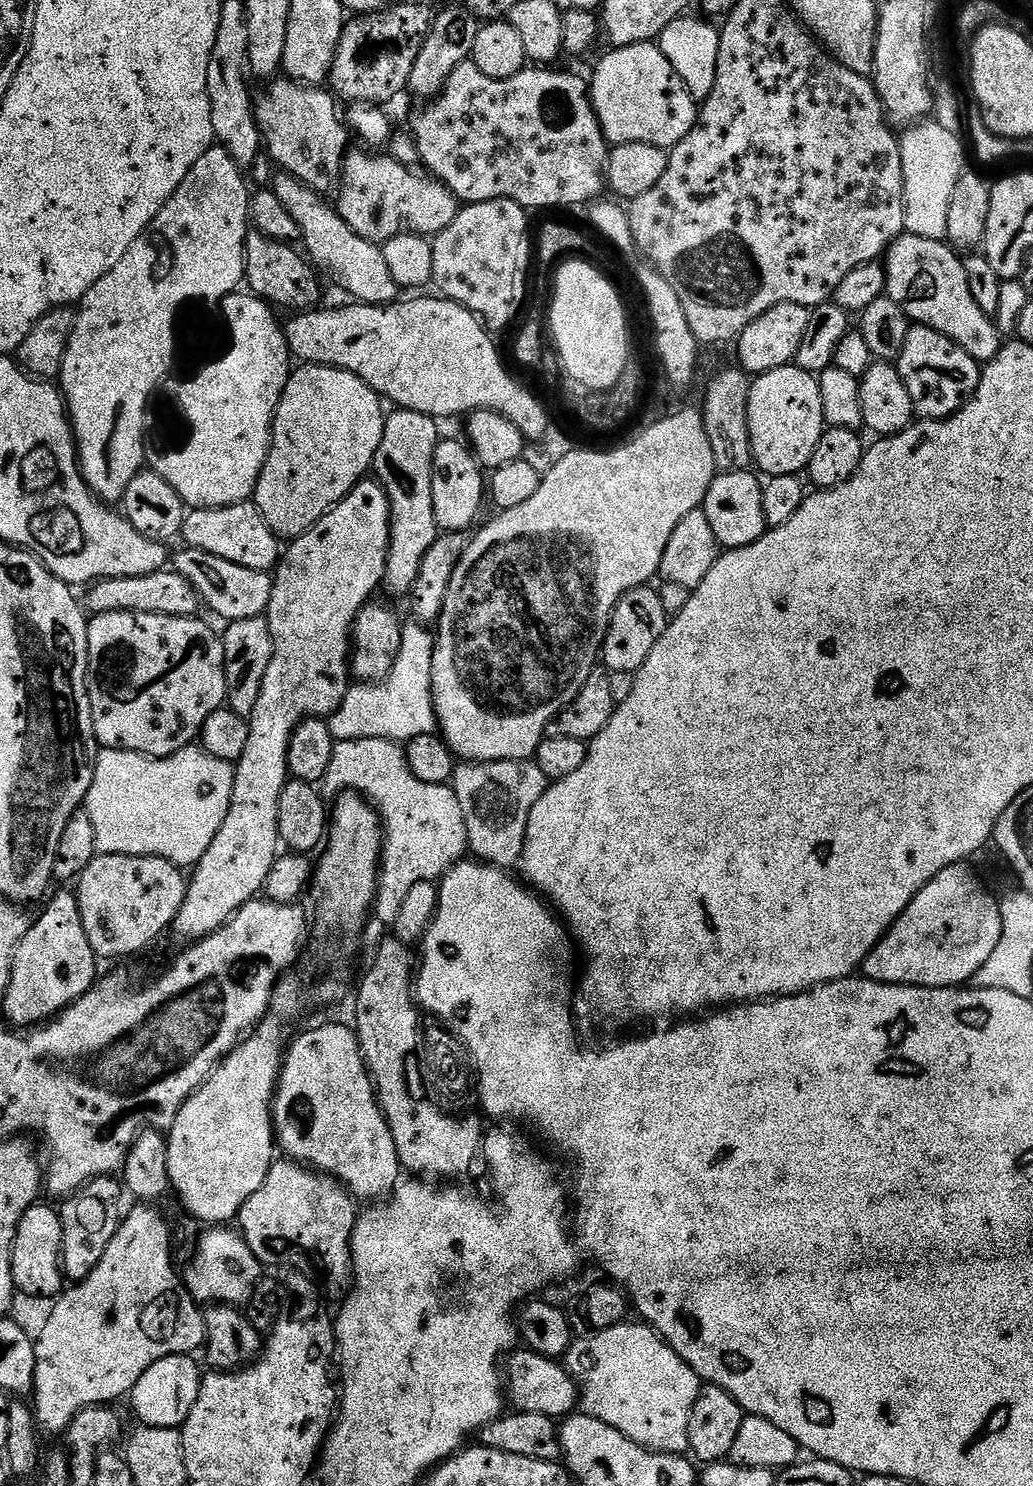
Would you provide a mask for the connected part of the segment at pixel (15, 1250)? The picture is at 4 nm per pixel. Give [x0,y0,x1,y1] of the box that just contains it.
[12,1202,66,1298]

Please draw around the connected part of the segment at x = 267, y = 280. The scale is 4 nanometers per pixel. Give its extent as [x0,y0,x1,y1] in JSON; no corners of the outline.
[244,231,320,310]

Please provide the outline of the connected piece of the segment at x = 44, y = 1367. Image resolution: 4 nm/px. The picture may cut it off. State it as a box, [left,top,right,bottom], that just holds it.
[34,1206,205,1433]

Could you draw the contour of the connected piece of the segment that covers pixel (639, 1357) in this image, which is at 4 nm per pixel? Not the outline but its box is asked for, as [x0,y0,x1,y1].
[562,1322,702,1456]

